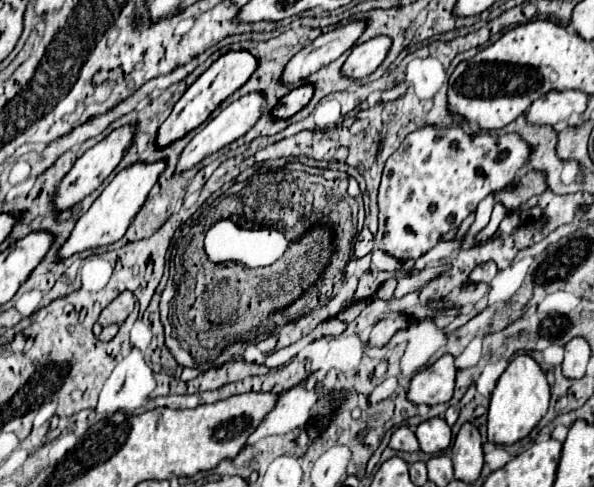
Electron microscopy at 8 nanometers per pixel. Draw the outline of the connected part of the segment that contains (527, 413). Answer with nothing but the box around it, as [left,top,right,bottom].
[487,354,551,446]

